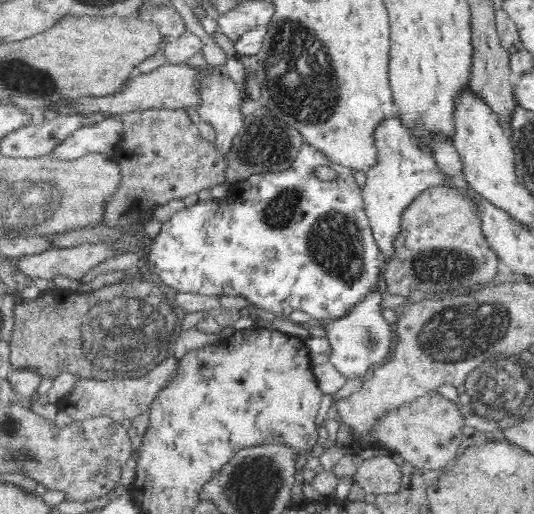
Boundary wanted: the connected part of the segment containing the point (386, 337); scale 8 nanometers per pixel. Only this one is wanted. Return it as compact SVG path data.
M371 293L365 301L359 303L349 315L323 323L331 343L330 361L346 376L363 376L373 365L387 359L392 343L392 326L382 317L381 296Z

